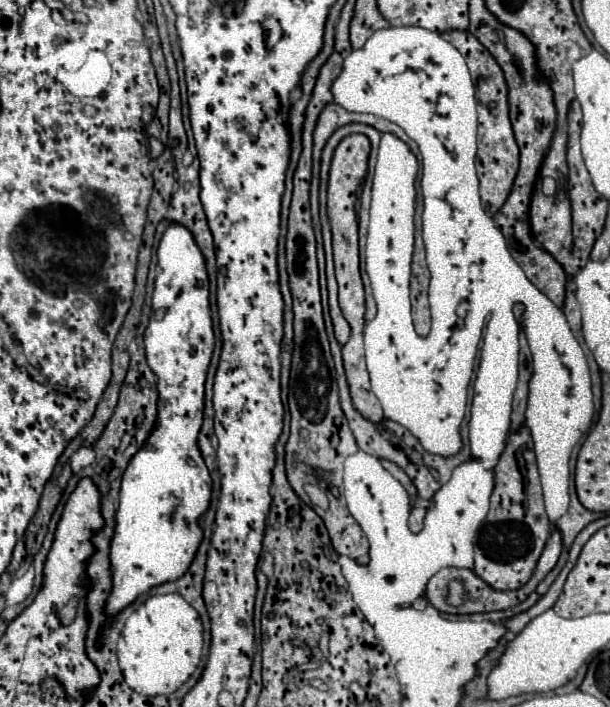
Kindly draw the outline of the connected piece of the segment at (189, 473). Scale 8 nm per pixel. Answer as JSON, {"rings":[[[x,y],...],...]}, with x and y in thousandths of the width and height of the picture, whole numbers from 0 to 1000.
{"rings":[[[277,318],[261,341],[257,364],[264,383],[254,395],[251,446],[234,474],[241,513],[257,533],[257,598],[244,612],[238,629],[215,646],[198,678],[195,717],[189,726],[189,754],[179,779],[179,793],[185,799],[185,833],[179,839],[179,850],[172,850],[172,873],[179,873],[179,881],[185,881],[192,867],[198,867],[248,830],[267,827],[274,822],[290,822],[303,813],[333,762],[326,731],[339,723],[346,709],[346,672],[323,632],[323,615],[333,595],[333,542],[352,491],[343,440],[343,392],[333,358],[316,341],[316,332],[300,318]]]}

